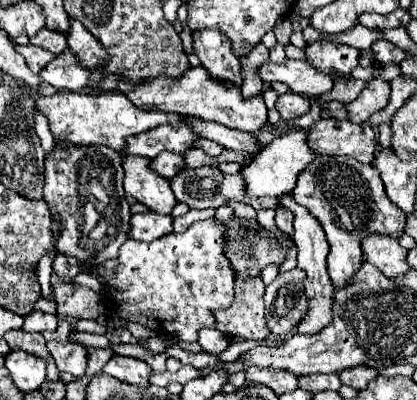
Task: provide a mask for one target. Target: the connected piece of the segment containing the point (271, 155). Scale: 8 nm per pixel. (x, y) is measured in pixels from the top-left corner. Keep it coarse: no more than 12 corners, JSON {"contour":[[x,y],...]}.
{"contour":[[303,132],[275,138],[241,170],[251,196],[283,196],[313,162]]}

